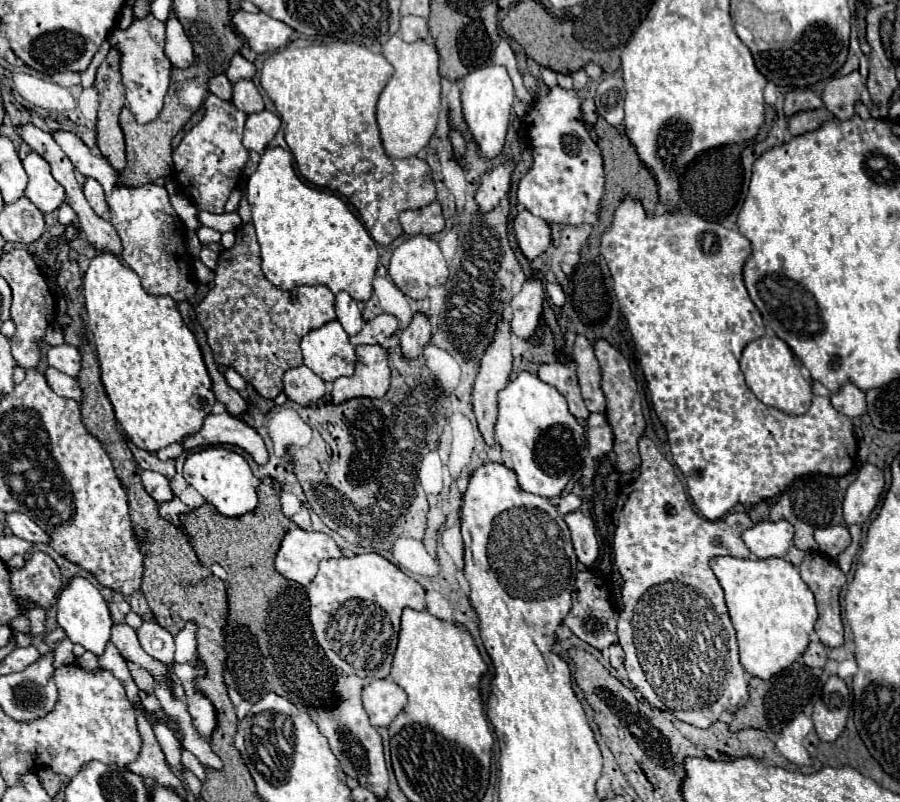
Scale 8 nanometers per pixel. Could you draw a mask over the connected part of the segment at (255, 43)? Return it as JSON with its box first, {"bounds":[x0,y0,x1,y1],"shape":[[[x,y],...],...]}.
{"bounds":[231,9,293,53],"shape":[[[239,9],[231,21],[255,53],[275,53],[277,49],[285,47],[293,35],[293,29],[289,25],[261,11],[247,13]]]}

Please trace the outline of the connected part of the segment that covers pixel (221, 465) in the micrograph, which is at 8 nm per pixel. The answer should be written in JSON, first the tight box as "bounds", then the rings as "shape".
{"bounds":[183,447,257,517],"shape":[[[207,447],[191,453],[183,465],[183,477],[205,497],[207,503],[211,503],[225,517],[241,517],[257,507],[255,477],[251,473],[251,467],[239,453],[231,449]]]}

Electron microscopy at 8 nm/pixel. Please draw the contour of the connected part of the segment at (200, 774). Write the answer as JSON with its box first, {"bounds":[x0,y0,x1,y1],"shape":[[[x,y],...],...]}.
{"bounds":[183,749,207,783],"shape":[[[183,749],[183,765],[203,783],[205,781],[205,777],[207,777],[207,773],[205,773],[205,767],[193,757],[193,753],[185,753],[185,749]]]}

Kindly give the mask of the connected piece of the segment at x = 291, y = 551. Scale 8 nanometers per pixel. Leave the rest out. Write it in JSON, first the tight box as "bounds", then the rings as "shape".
{"bounds":[275,527,341,585],"shape":[[[293,527],[281,541],[275,567],[283,577],[309,585],[317,573],[319,561],[329,557],[341,557],[337,543],[329,535]]]}

